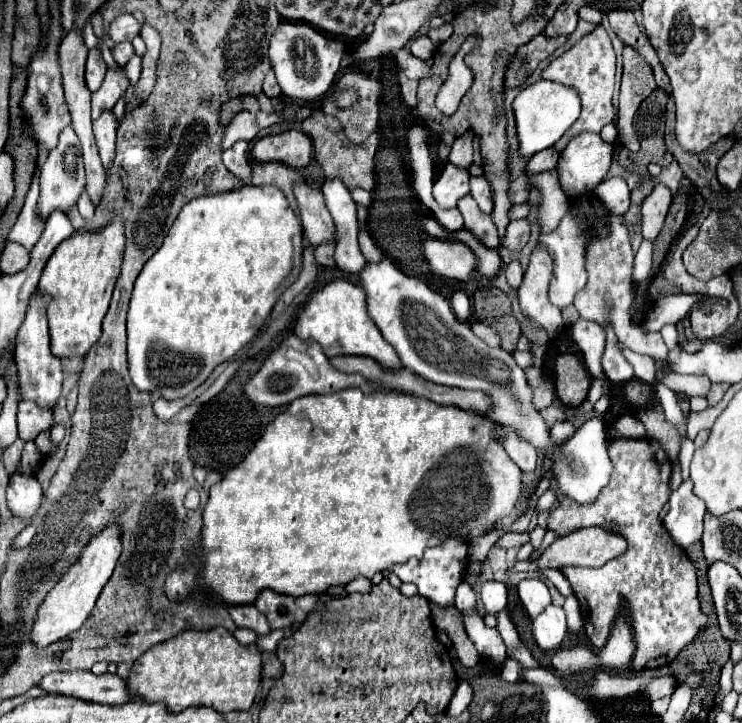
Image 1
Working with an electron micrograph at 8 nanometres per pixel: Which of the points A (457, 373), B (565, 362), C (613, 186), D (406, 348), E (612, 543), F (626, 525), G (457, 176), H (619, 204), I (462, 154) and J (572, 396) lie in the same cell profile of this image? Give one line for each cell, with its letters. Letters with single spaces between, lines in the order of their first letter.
A D
B J
C H
E
F
G
I

